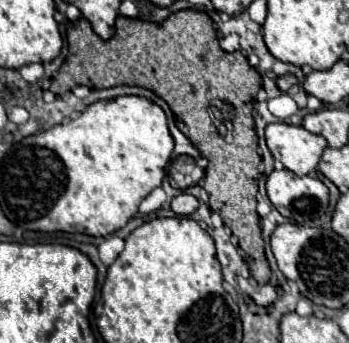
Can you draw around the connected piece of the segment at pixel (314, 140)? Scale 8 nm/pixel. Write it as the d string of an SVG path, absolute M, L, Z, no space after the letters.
M286 122L266 126L266 144L274 160L282 162L284 168L298 176L306 176L310 170L316 170L322 150L328 146L322 136Z

